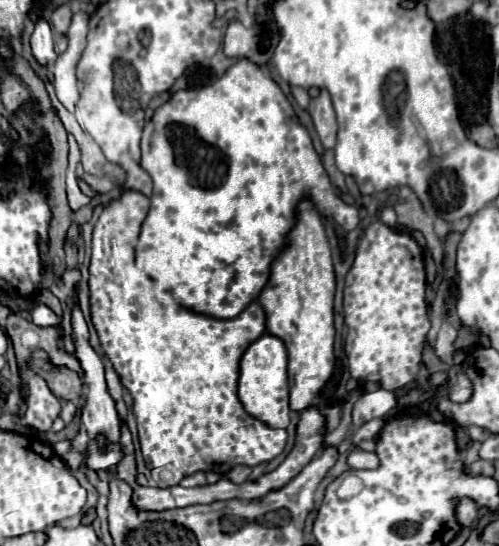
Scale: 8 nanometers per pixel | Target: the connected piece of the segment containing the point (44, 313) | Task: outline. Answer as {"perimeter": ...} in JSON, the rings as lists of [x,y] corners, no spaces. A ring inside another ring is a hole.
{"perimeter":[[[44,303],[34,305],[28,315],[32,315],[32,323],[36,323],[36,325],[46,325],[46,327],[50,327],[50,325],[56,325],[56,323],[58,323],[56,313],[54,313],[50,307],[46,307]]]}

